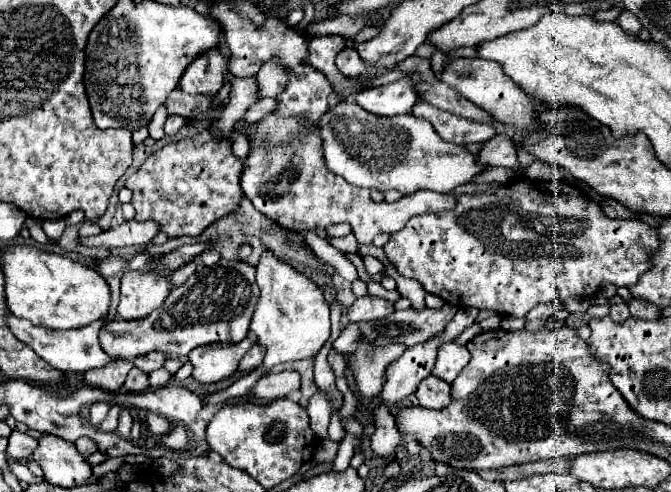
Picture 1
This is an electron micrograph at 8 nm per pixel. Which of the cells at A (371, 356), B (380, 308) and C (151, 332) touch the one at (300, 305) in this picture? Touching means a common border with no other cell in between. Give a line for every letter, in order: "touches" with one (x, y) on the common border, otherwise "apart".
A: apart
B: apart
C: touches (256, 300)

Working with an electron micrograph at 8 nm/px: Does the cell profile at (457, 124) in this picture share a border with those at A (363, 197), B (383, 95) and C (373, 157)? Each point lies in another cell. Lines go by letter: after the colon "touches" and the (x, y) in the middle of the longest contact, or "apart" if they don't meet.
A: apart
B: touches (414, 105)
C: touches (436, 130)

